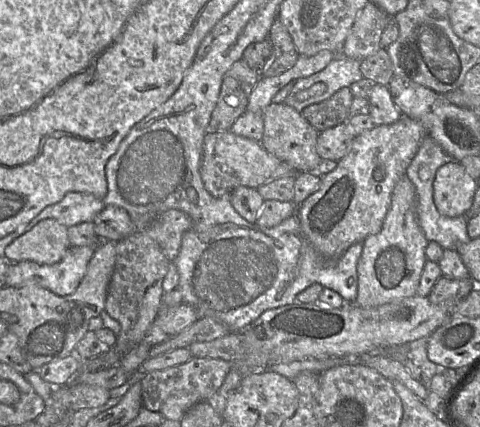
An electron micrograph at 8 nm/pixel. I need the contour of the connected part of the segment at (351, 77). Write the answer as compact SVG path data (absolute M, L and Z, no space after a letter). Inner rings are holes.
M334 57L323 70L294 82L294 86L284 103L301 112L308 106L330 98L343 87L349 87L363 78L360 71L361 61L346 57ZM316 83L323 83L325 91L320 95L311 95L305 101L298 101L296 95L310 90Z

